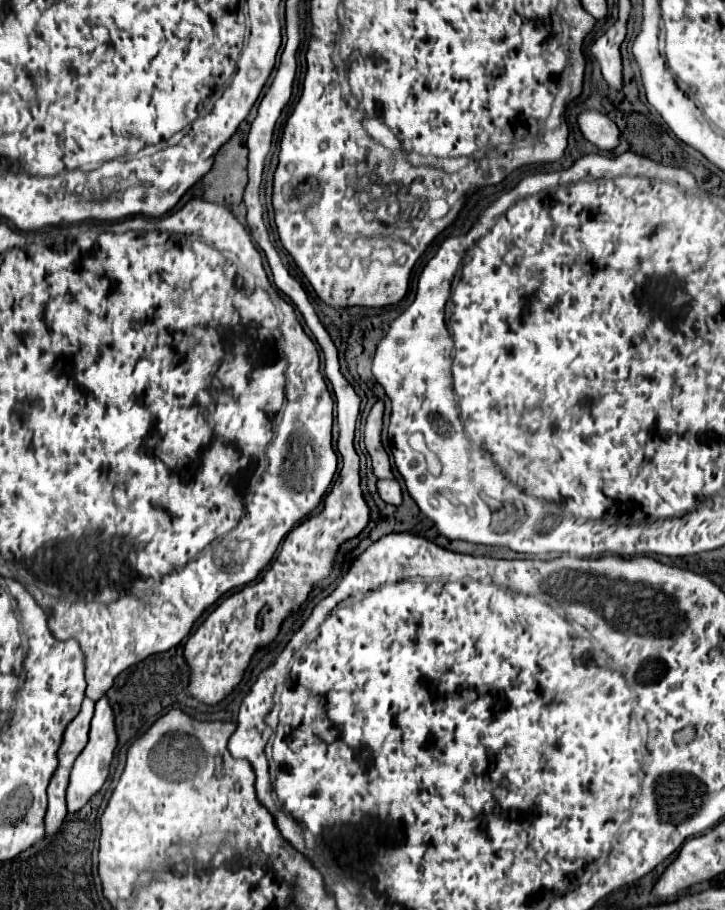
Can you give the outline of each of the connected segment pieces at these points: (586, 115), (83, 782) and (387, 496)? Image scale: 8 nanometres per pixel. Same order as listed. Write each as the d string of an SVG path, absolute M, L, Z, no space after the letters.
M583 111L579 115L579 127L585 139L601 151L613 151L619 145L619 127L599 111Z
M107 697L99 699L95 703L95 715L91 721L91 731L89 731L89 743L77 757L71 777L69 777L69 787L67 787L67 813L77 813L81 807L89 803L89 799L99 793L103 783L109 777L109 765L113 759L113 751L117 747L117 733L115 733L115 723L113 723L113 711L107 703Z
M379 479L377 489L379 489L379 495L385 503L391 503L391 505L403 503L403 491L395 479Z

